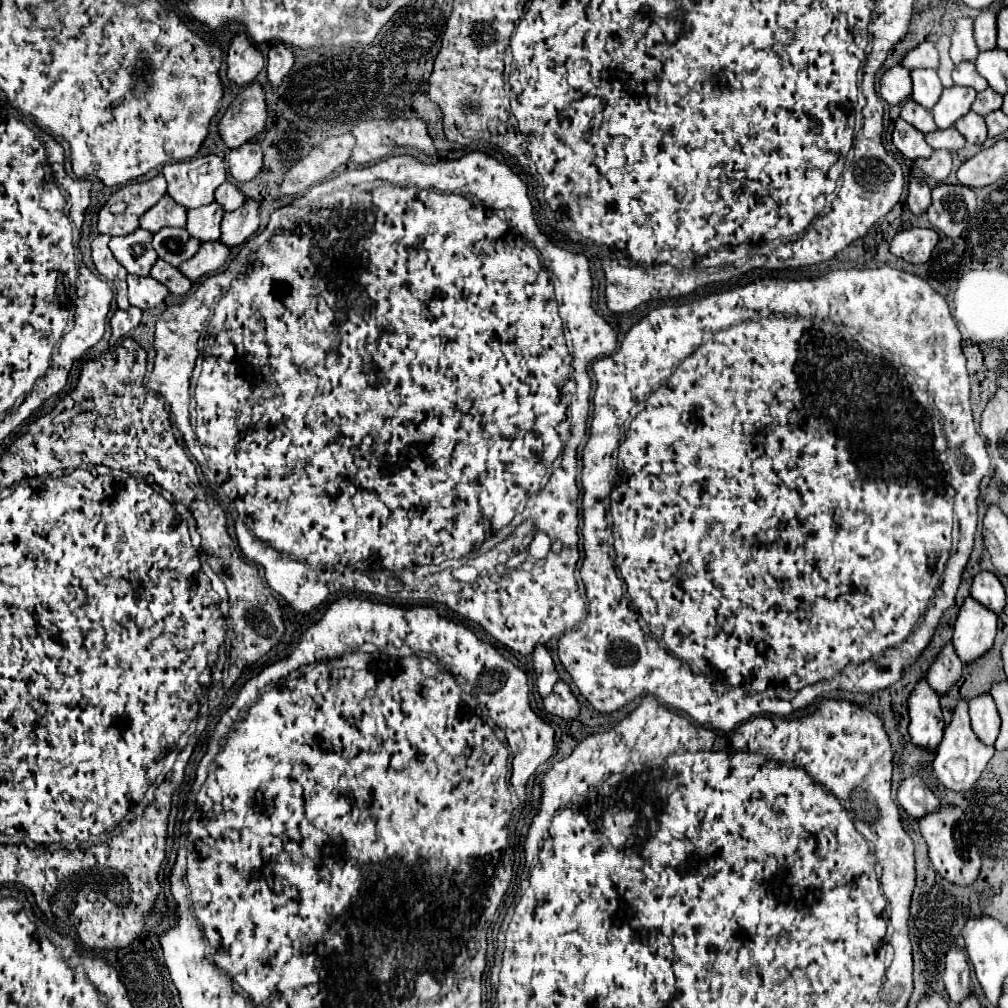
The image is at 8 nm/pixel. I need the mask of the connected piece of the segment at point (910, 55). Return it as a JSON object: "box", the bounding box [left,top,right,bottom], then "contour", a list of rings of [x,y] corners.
{"box":[902,42,938,70],"contour":[[[922,42],[910,52],[904,54],[902,66],[912,70],[912,68],[938,68],[938,52],[932,42]]]}

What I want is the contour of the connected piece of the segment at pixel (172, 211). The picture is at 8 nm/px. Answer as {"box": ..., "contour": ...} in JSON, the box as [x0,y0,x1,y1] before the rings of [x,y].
{"box":[140,194,186,232],"contour":[[[168,194],[140,218],[140,228],[150,232],[158,232],[164,226],[186,226],[186,208],[176,204]]]}

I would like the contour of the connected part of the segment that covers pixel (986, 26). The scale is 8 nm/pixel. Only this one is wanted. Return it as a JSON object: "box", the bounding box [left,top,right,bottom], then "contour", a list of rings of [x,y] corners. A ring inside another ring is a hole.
{"box":[974,10,996,50],"contour":[[[982,10],[974,18],[974,38],[980,50],[996,48],[996,12]]]}

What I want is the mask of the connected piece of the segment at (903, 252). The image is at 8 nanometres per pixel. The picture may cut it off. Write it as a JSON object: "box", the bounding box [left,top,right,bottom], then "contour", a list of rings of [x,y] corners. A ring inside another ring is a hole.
{"box":[890,228,938,264],"contour":[[[908,228],[894,236],[890,242],[890,252],[912,264],[928,262],[934,246],[938,244],[938,232],[932,228]]]}

